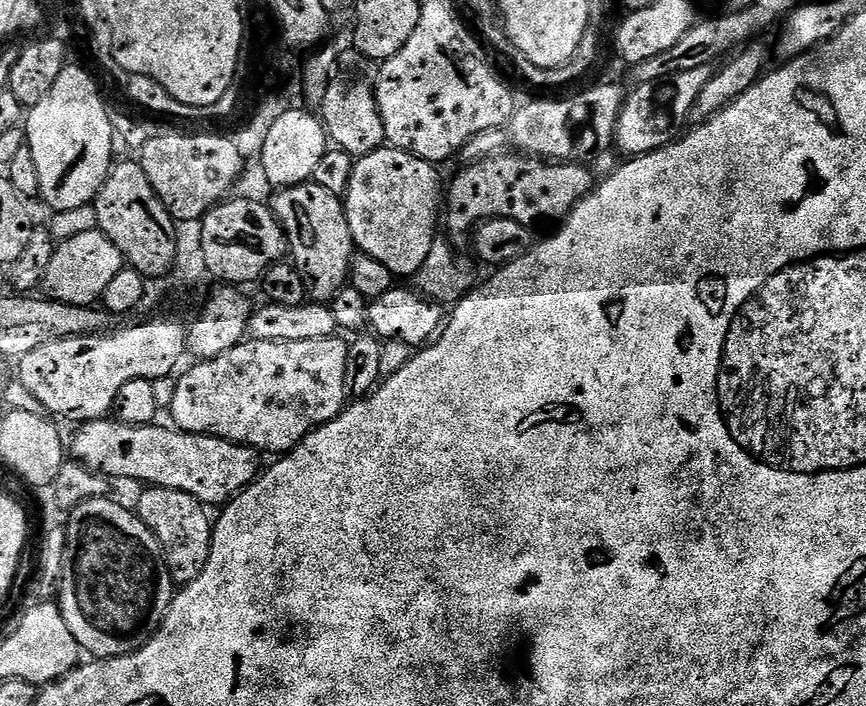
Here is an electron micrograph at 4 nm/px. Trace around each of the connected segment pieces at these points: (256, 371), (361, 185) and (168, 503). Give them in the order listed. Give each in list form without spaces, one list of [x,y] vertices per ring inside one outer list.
[[[336,336],[302,342],[245,339],[244,343],[226,350],[218,358],[196,362],[184,377],[177,379],[177,390],[170,409],[171,423],[182,432],[233,440],[235,444],[247,444],[264,454],[291,452],[315,428],[329,424],[344,411],[349,399],[347,361],[348,344]]]
[[[391,146],[359,157],[344,197],[347,221],[357,249],[381,262],[395,277],[413,277],[437,237],[436,212],[442,196],[439,169],[427,160]]]
[[[148,486],[143,491],[140,505],[135,505],[134,511],[158,538],[173,585],[183,586],[194,582],[194,578],[206,570],[206,562],[210,562],[214,520],[208,517],[209,509],[198,498],[182,490]]]

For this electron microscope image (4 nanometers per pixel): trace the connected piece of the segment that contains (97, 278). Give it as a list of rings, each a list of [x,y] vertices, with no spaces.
[[[99,230],[83,232],[69,240],[61,240],[55,245],[55,252],[46,267],[42,283],[43,290],[53,300],[61,300],[67,304],[95,305],[103,297],[106,286],[116,277],[118,270],[126,266],[122,250],[106,238]]]

